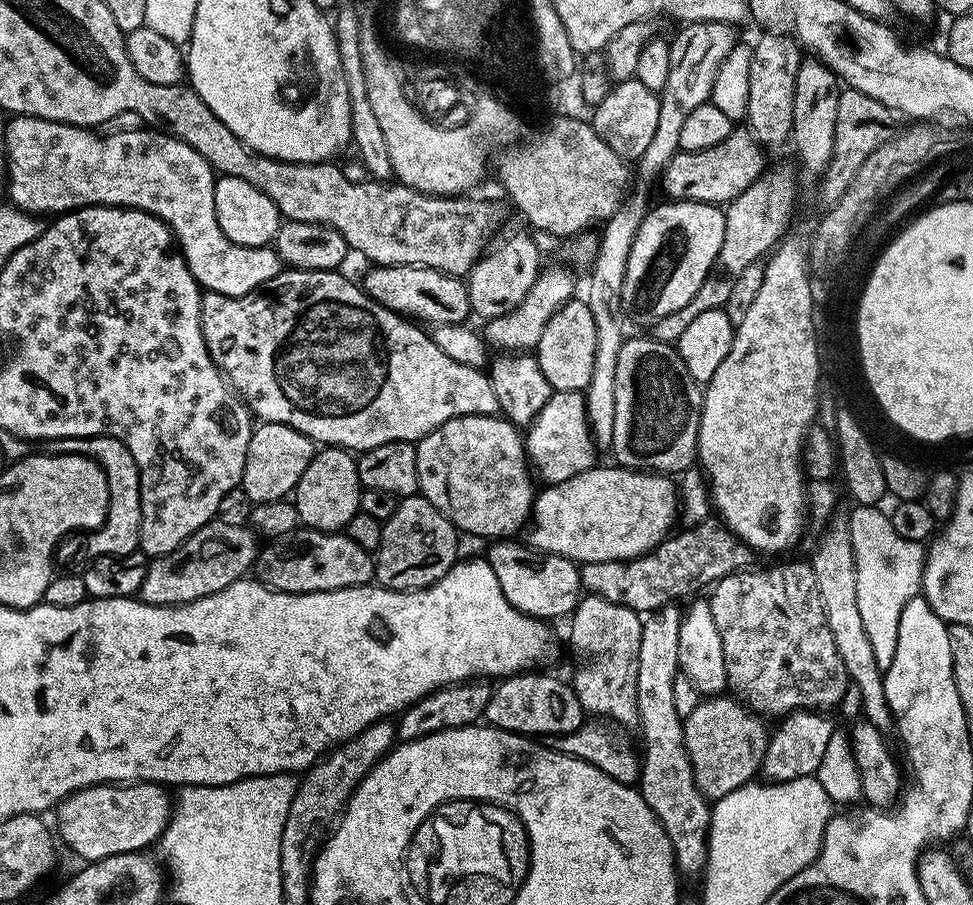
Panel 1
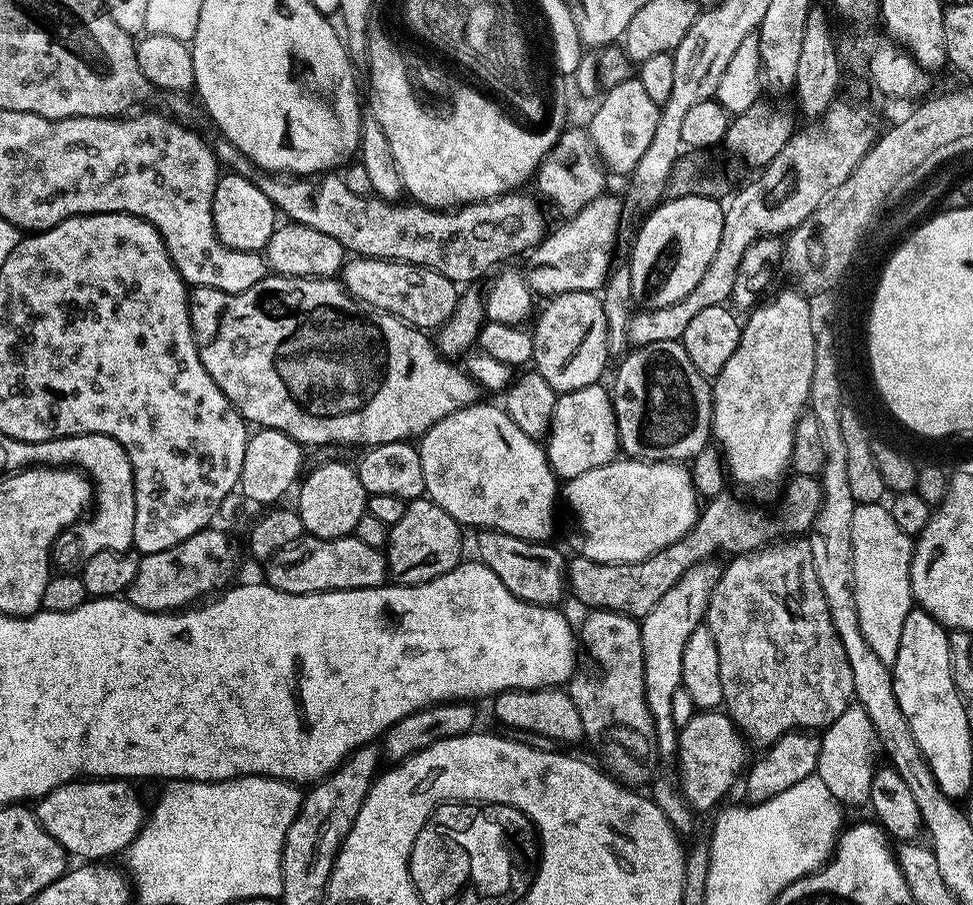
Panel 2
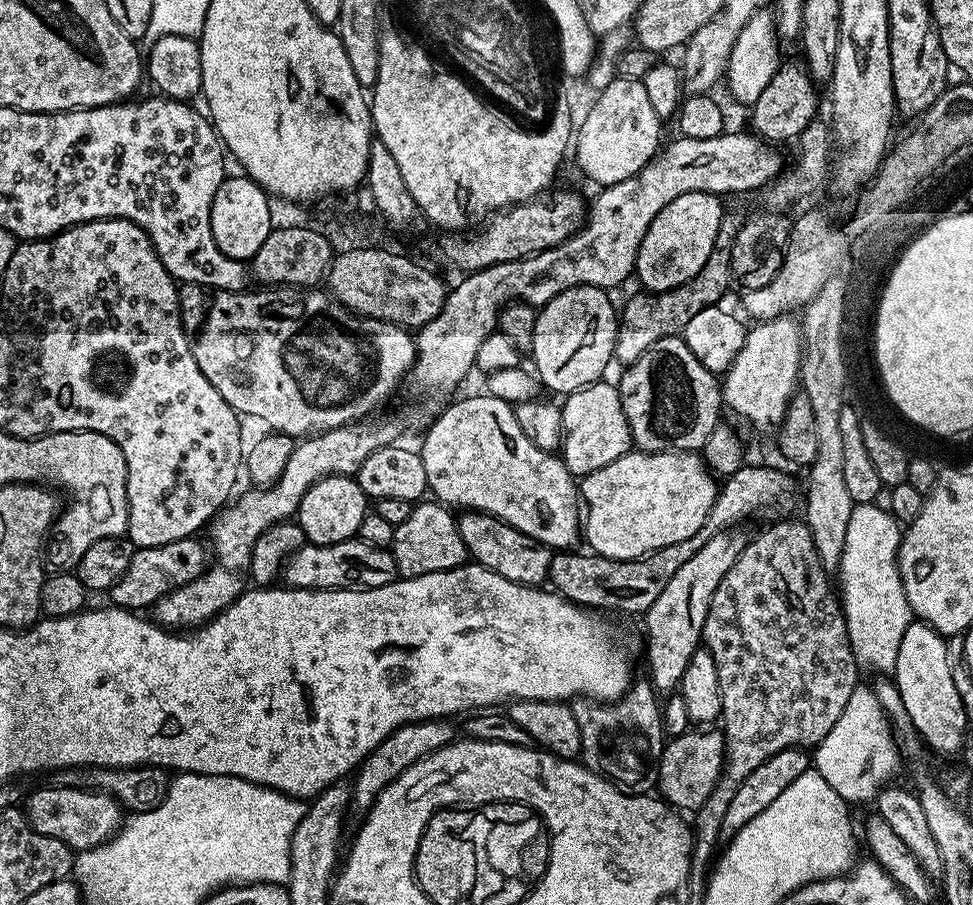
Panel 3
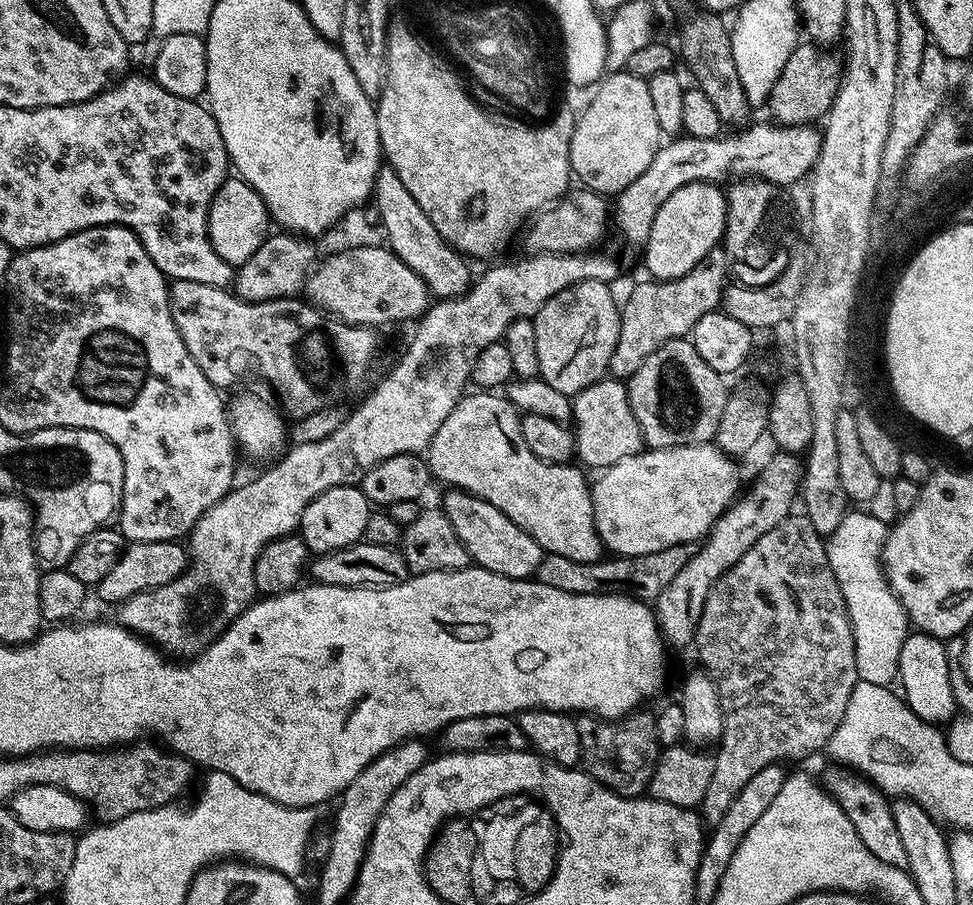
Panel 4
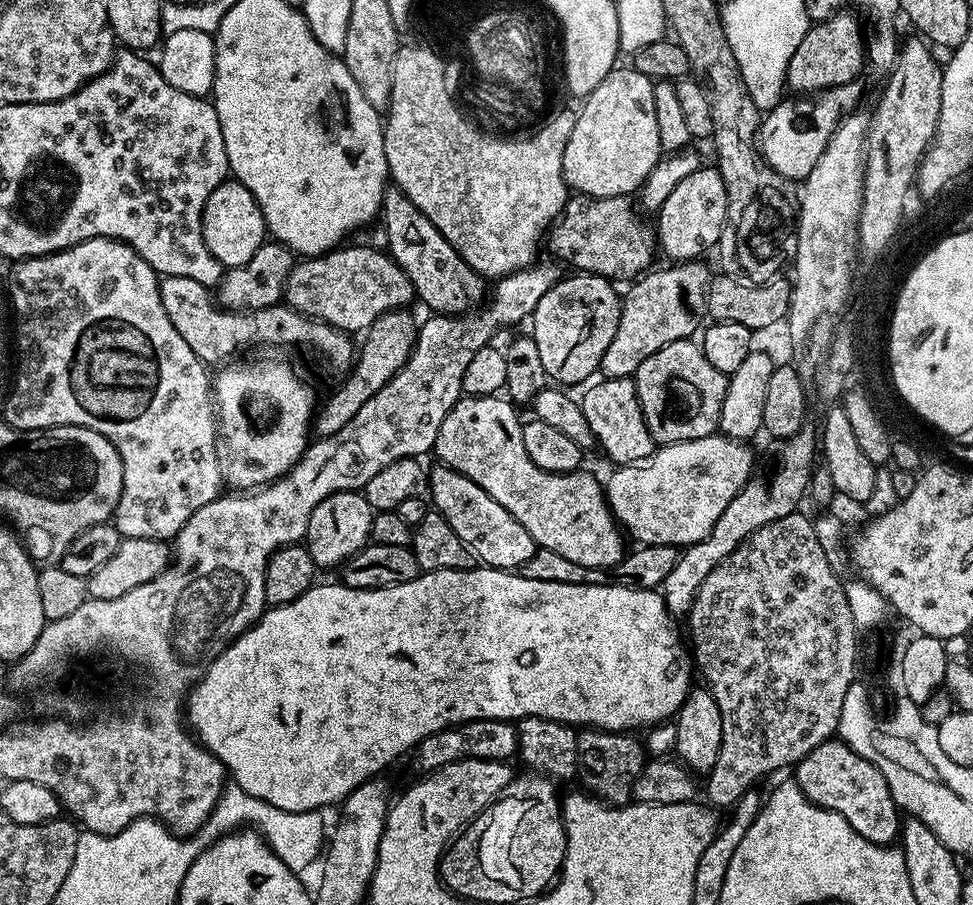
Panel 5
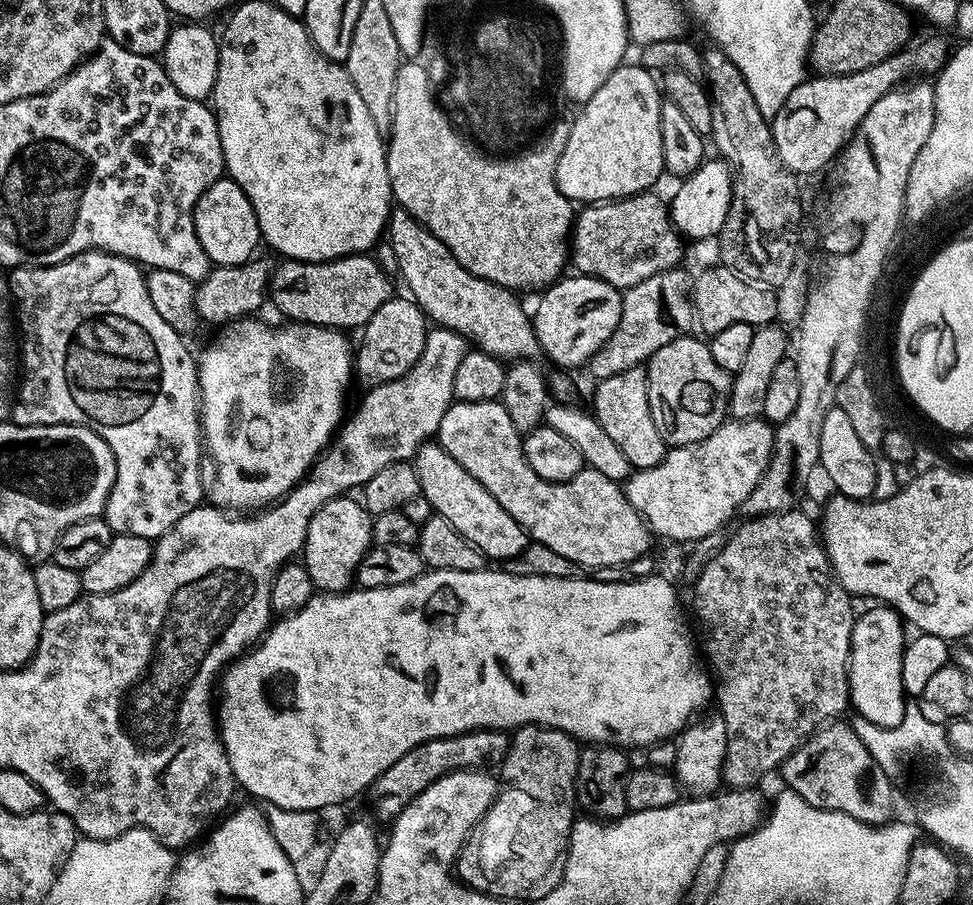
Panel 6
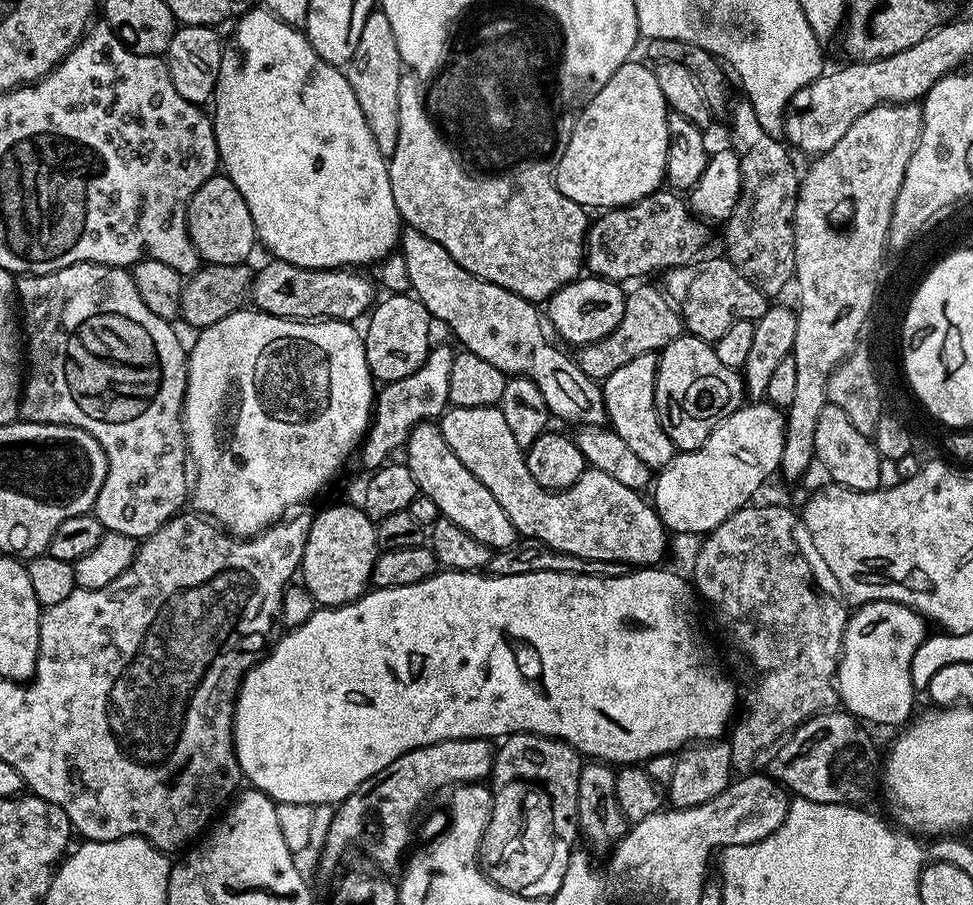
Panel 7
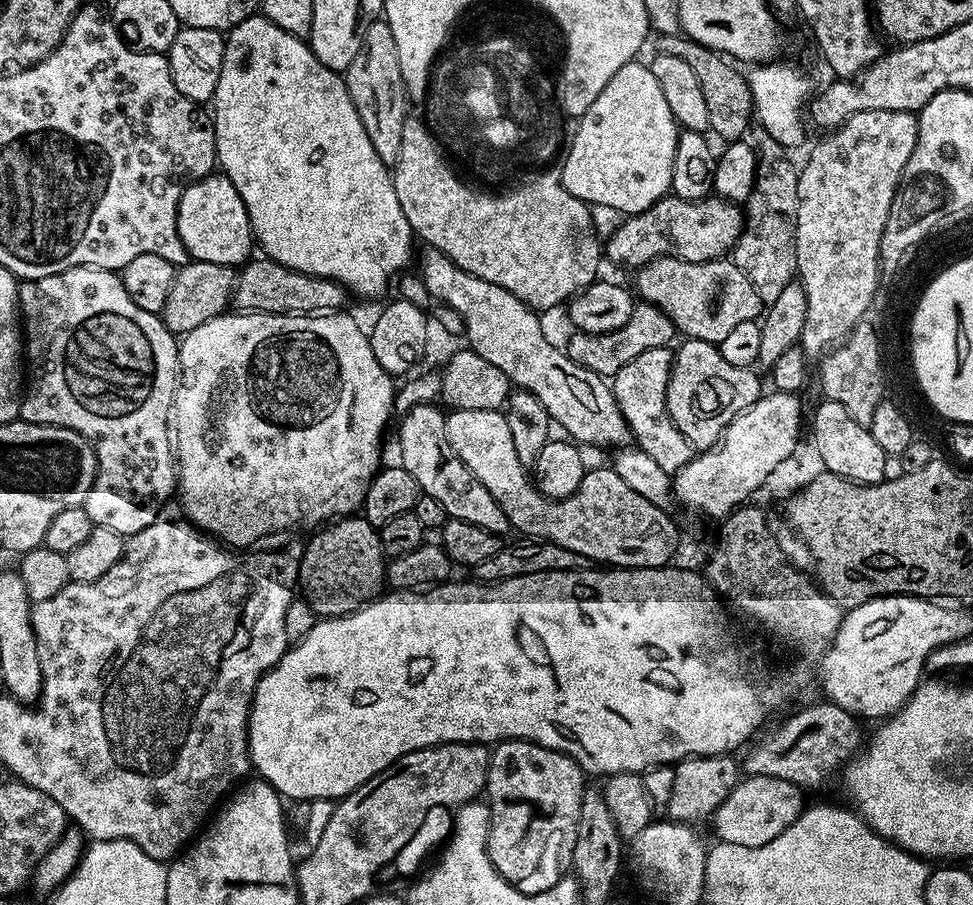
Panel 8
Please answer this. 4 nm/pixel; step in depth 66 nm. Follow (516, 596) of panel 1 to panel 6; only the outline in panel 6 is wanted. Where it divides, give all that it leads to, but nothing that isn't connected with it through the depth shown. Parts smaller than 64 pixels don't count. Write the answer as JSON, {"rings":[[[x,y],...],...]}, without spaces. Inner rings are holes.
{"rings":[[[439,442],[424,443],[415,454],[414,467],[420,495],[430,502],[433,513],[446,518],[446,522],[450,522],[450,526],[454,526],[454,530],[458,530],[458,534],[462,534],[462,538],[466,538],[466,542],[473,544],[489,561],[503,562],[514,558],[530,543],[522,526],[518,526],[518,522],[498,506],[498,498],[494,498],[494,494],[490,494],[474,474],[462,470],[462,466],[446,454]]]}

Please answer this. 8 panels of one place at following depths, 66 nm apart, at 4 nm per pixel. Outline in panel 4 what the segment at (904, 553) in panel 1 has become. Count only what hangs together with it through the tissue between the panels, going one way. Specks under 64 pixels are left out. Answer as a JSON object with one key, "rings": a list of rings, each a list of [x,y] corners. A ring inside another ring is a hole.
{"rings":[[[850,510],[838,522],[838,530],[826,538],[830,570],[834,570],[834,578],[840,583],[854,634],[856,679],[874,682],[874,686],[897,683],[902,642],[910,635],[908,614],[884,577],[882,557],[888,530],[889,525],[871,516],[868,510]]]}

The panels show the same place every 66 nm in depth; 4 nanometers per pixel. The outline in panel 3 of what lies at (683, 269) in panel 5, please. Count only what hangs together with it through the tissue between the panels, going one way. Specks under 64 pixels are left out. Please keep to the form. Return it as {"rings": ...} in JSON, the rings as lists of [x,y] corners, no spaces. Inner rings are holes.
{"rings":[[[732,210],[725,211],[718,238],[710,258],[706,258],[706,266],[698,270],[690,282],[686,282],[677,288],[671,288],[665,292],[648,292],[640,294],[644,296],[632,296],[625,302],[624,308],[618,312],[618,327],[616,330],[616,350],[614,353],[615,363],[627,366],[634,363],[654,342],[658,342],[664,336],[678,336],[683,333],[686,322],[694,318],[694,314],[719,305],[728,288],[728,280],[733,279],[732,274],[732,243],[736,232],[740,229],[741,217],[736,217]]]}

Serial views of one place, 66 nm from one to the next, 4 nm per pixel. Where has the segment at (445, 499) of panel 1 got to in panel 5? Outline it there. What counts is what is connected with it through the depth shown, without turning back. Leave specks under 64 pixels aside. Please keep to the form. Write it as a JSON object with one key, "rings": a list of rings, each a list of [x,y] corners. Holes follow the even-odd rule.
{"rings":[[[499,395],[464,396],[452,407],[450,414],[446,414],[446,422],[442,422],[442,430],[438,430],[434,452],[440,455],[439,463],[466,474],[466,478],[470,478],[470,482],[478,482],[478,486],[482,486],[482,490],[498,502],[498,506],[506,506],[506,510],[510,510],[510,514],[526,526],[526,534],[534,538],[537,548],[554,550],[554,554],[562,554],[562,558],[578,562],[578,566],[615,569],[626,555],[625,537],[608,507],[605,485],[601,481],[599,484],[585,470],[554,474],[534,466],[534,462],[530,462],[530,454],[526,454],[526,446],[522,446],[524,424],[516,417],[515,410],[507,399]]]}

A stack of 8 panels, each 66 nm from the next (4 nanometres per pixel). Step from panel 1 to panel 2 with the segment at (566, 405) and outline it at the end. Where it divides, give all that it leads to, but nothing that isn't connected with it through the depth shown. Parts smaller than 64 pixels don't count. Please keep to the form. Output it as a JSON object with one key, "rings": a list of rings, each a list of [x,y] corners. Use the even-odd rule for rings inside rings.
{"rings":[[[603,383],[582,386],[578,390],[559,393],[556,397],[552,427],[546,437],[546,451],[550,466],[561,481],[567,482],[617,459],[620,439],[616,429],[616,415],[612,409],[610,392]]]}

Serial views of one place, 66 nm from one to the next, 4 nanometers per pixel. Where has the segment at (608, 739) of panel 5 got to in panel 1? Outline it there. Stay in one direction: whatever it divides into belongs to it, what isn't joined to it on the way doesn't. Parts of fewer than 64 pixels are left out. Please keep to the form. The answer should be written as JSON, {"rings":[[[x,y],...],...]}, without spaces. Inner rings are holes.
{"rings":[[[585,595],[570,617],[572,644],[582,659],[588,660],[570,680],[585,713],[621,726],[639,725],[638,646],[642,646],[641,613],[601,596]]]}

